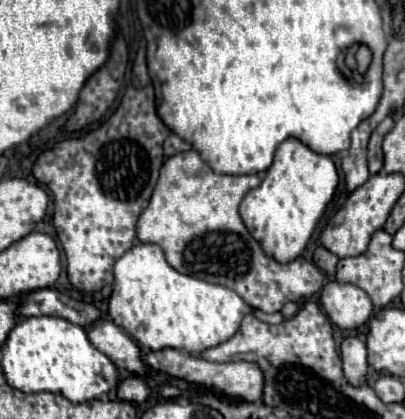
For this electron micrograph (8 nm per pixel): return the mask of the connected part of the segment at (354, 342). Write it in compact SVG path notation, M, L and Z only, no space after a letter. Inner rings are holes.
M349 336L341 342L341 360L343 360L343 372L347 380L353 386L363 386L367 376L367 348L357 336Z

